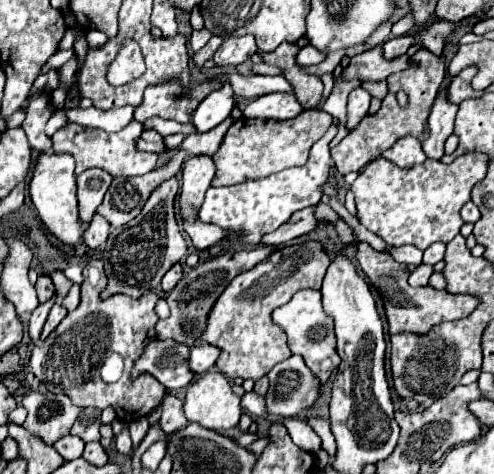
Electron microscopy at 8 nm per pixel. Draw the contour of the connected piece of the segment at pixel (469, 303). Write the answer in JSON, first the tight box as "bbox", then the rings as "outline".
{"bbox":[356,243,478,337],"outline":[[[368,243],[358,245],[356,259],[358,259],[362,271],[368,275],[368,279],[372,281],[372,285],[380,291],[380,295],[384,299],[390,335],[398,335],[398,333],[414,333],[418,337],[426,335],[434,325],[444,323],[444,321],[462,319],[468,313],[472,313],[474,307],[478,305],[478,301],[470,295],[452,295],[446,289],[438,291],[430,285],[412,289],[408,285],[408,275],[416,269],[416,265],[398,265],[390,253],[376,251]]]}

